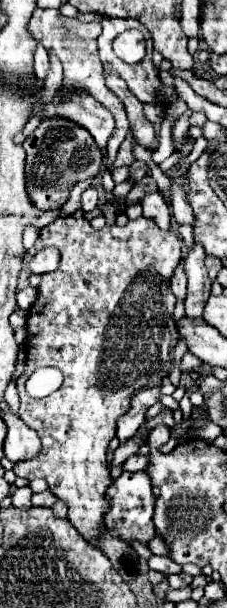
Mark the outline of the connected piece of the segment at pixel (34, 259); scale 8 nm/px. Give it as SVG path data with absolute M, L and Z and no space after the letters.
M43 248L39 252L35 252L29 260L27 266L33 274L45 274L51 270L57 270L59 266L59 250L57 248Z

